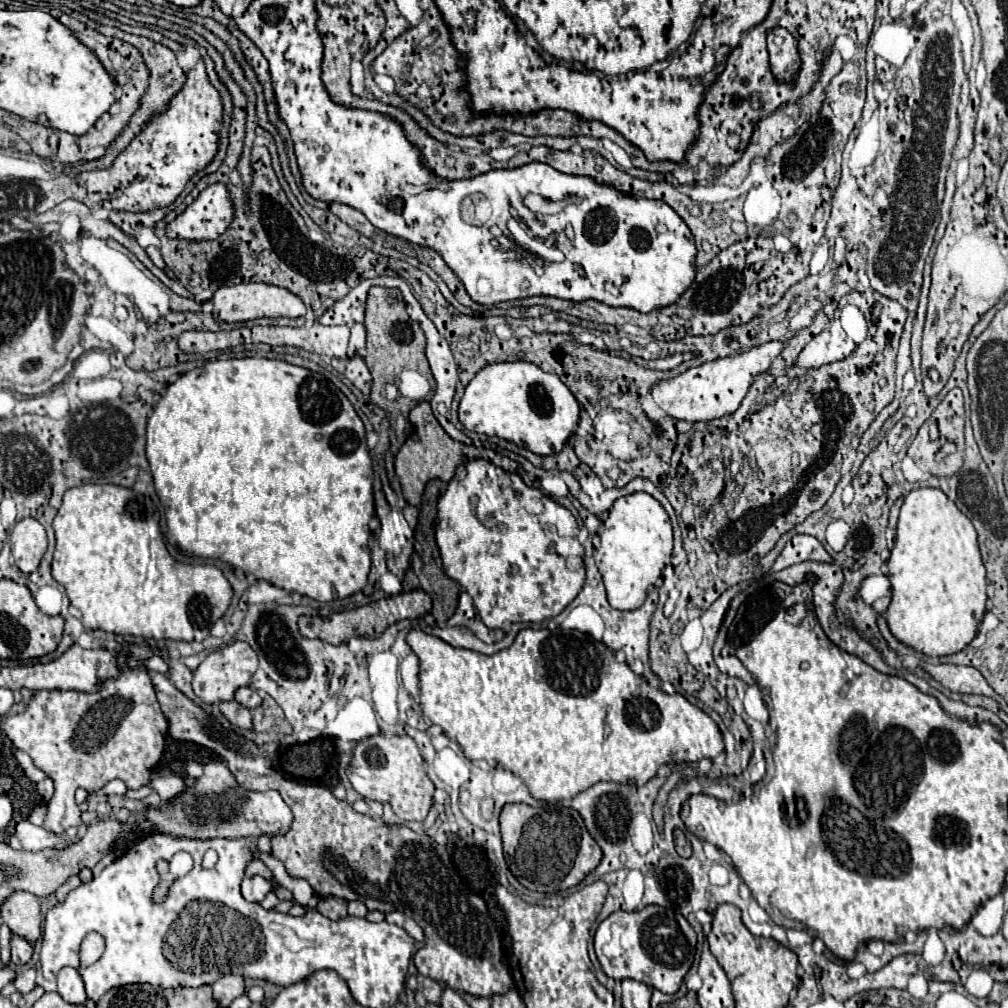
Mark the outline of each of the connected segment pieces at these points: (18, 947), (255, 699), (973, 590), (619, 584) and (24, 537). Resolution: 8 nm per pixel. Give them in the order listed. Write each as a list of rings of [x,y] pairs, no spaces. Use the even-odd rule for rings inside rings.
[[[12,936],[12,942],[10,944],[12,944],[12,964],[16,968],[24,966],[32,958],[34,946],[28,940],[24,940],[22,936]]]
[[[244,686],[244,688],[236,690],[236,702],[240,702],[242,706],[254,710],[254,708],[258,708],[262,704],[262,698],[260,698],[260,694],[256,690],[252,690],[250,686]]]
[[[916,488],[904,498],[904,504],[900,508],[900,520],[898,520],[898,532],[896,532],[894,548],[892,548],[892,554],[890,554],[886,564],[888,564],[888,580],[892,584],[892,602],[888,606],[888,628],[900,642],[904,642],[906,646],[910,646],[918,652],[924,652],[926,656],[950,656],[950,654],[964,650],[976,638],[978,626],[986,614],[986,600],[988,600],[988,596],[986,596],[986,586],[988,586],[986,568],[984,568],[982,554],[978,548],[978,534],[976,534],[972,522],[956,508],[956,504],[952,500],[946,498],[946,494],[942,490],[938,490],[938,488]]]
[[[634,492],[618,498],[602,522],[600,546],[596,548],[596,566],[604,578],[608,602],[618,610],[636,610],[644,604],[648,588],[660,578],[662,568],[672,565],[673,529],[670,516],[654,496]]]
[[[34,518],[20,520],[10,534],[10,546],[12,546],[12,556],[16,560],[16,566],[22,572],[30,574],[38,570],[38,564],[48,548],[44,526]]]

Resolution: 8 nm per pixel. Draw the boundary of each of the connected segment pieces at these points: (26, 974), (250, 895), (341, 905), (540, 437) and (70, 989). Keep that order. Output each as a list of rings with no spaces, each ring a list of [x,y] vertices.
[[[30,968],[30,970],[16,972],[16,978],[12,980],[12,984],[20,994],[28,994],[36,986],[36,970]]]
[[[252,876],[242,880],[242,896],[248,902],[262,902],[270,890],[272,890],[272,884],[262,876]]]
[[[326,896],[326,898],[320,898],[316,910],[320,914],[324,914],[326,918],[330,920],[342,920],[348,916],[348,910],[346,910],[346,902],[340,900],[340,898],[334,898],[334,896]]]
[[[522,360],[482,368],[466,386],[458,406],[458,418],[468,430],[510,440],[540,456],[562,450],[578,424],[578,412],[578,400],[556,374],[548,374],[536,364]]]
[[[62,968],[58,974],[58,994],[72,1004],[84,1004],[86,1002],[86,992],[84,992],[84,984],[82,978],[78,974],[78,970],[74,968]]]

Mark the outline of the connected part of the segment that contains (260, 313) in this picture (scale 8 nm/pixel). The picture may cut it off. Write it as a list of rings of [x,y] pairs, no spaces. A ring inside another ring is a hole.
[[[242,282],[236,286],[220,286],[214,292],[212,302],[214,302],[214,318],[218,322],[246,322],[246,320],[264,318],[264,316],[266,318],[280,318],[280,316],[298,318],[306,314],[306,306],[296,294],[292,294],[286,288],[264,284],[264,282]]]

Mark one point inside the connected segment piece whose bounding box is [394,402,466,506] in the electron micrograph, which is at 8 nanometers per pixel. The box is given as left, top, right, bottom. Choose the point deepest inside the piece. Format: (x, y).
(429, 453)

